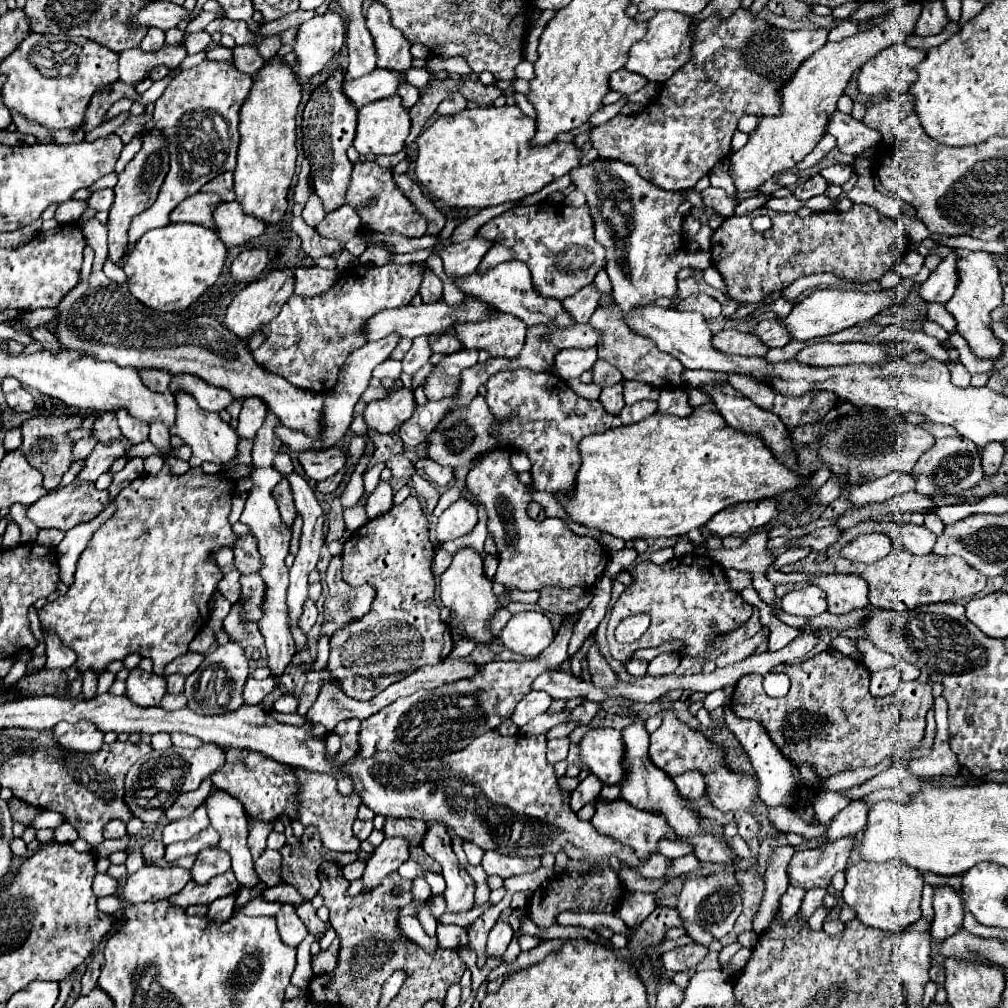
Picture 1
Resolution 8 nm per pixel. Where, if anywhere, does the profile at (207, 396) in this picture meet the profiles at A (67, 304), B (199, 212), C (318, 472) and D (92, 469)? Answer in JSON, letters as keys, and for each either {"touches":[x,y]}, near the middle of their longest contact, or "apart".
{"A":{"touches":[207,382]},"B":"apart","C":"apart","D":"apart"}

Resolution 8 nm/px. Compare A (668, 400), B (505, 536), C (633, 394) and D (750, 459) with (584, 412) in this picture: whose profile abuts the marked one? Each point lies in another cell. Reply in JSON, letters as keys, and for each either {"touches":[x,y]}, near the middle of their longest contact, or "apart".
{"A":"apart","B":{"touches":[502,449]},"C":"apart","D":{"touches":[579,459]}}

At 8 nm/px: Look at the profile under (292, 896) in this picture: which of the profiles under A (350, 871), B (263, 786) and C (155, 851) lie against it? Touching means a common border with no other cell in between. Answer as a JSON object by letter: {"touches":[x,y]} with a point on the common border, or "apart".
{"A":"apart","B":"apart","C":"apart"}

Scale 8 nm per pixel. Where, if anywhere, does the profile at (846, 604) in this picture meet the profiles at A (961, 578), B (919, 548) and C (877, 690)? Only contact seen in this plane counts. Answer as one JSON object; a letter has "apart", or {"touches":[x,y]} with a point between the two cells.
{"A":{"touches":[834,573]},"B":"apart","C":"apart"}

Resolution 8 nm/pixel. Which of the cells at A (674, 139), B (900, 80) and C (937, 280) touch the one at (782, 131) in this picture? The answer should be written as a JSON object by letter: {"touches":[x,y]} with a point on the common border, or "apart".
{"A":{"touches":[786,79]},"B":{"touches":[882,50]},"C":"apart"}

